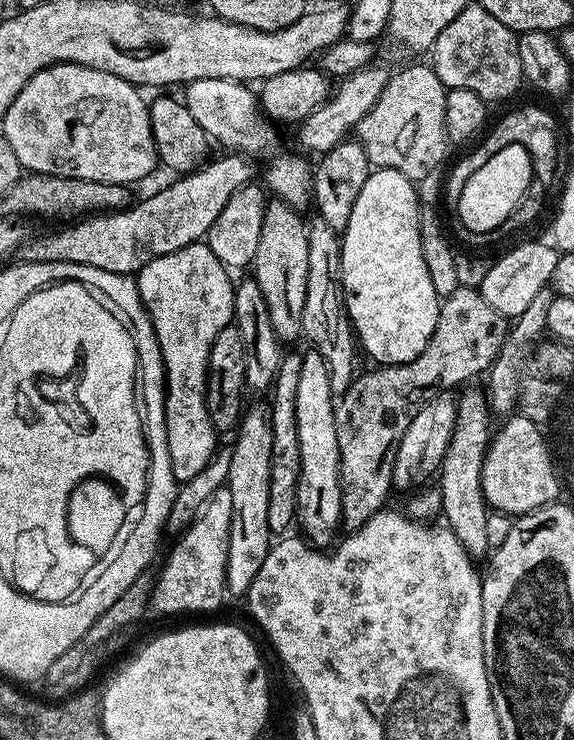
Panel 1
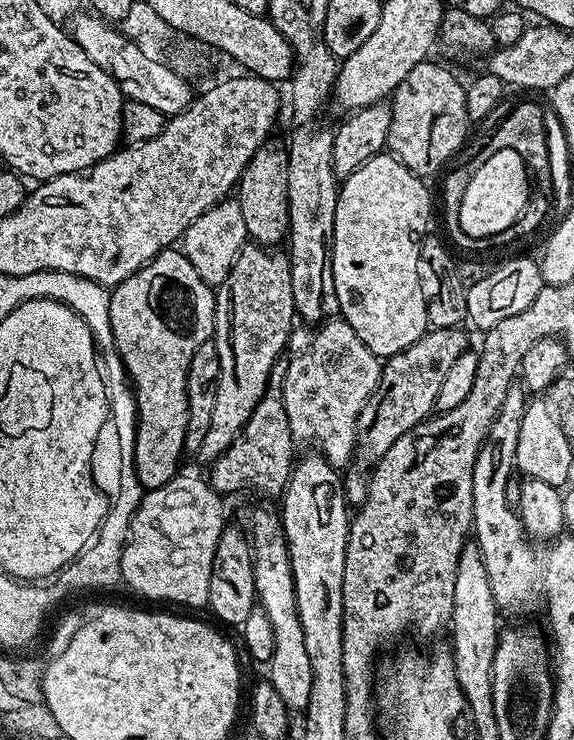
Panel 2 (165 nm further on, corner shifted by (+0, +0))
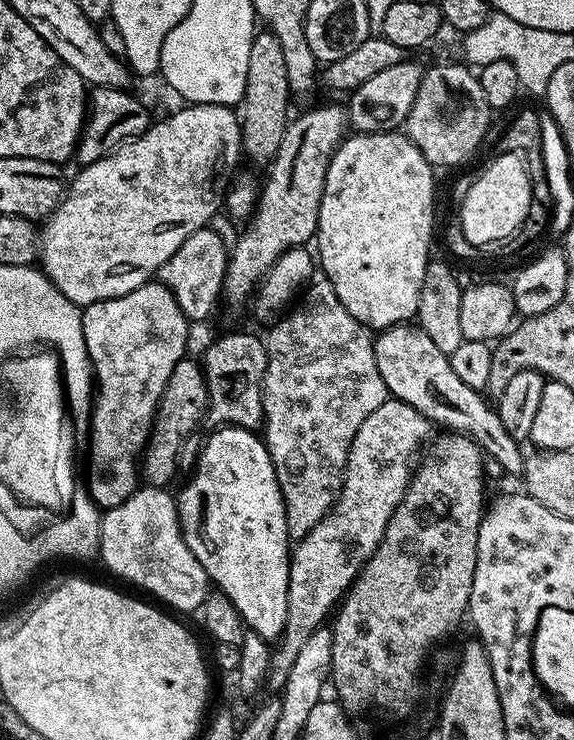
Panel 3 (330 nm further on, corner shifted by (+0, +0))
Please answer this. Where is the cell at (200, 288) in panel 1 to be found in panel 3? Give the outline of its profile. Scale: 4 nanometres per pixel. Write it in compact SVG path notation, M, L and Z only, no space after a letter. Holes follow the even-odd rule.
M159 282L143 284L118 298L94 302L87 305L83 313L82 332L98 389L91 401L88 492L92 495L89 496L91 503L107 510L122 506L122 502L138 490L142 480L140 461L166 382L170 382L174 366L185 359L190 321L167 284Z

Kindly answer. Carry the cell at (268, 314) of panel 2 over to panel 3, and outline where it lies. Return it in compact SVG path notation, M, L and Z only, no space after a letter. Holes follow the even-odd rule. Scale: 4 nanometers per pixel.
M343 103L320 104L297 120L289 119L286 134L282 134L282 146L278 146L278 154L267 165L268 177L264 188L262 184L259 189L256 207L247 221L248 229L241 231L231 245L222 293L225 301L247 301L253 295L254 285L283 252L305 247L315 237L326 170L349 128L348 109Z

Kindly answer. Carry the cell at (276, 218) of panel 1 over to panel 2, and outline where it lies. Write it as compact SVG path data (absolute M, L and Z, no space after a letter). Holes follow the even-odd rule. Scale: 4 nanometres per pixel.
M269 138L250 158L238 181L238 199L242 206L242 219L246 222L249 237L261 246L279 245L288 235L290 214L286 194L287 165L288 150L285 141Z

